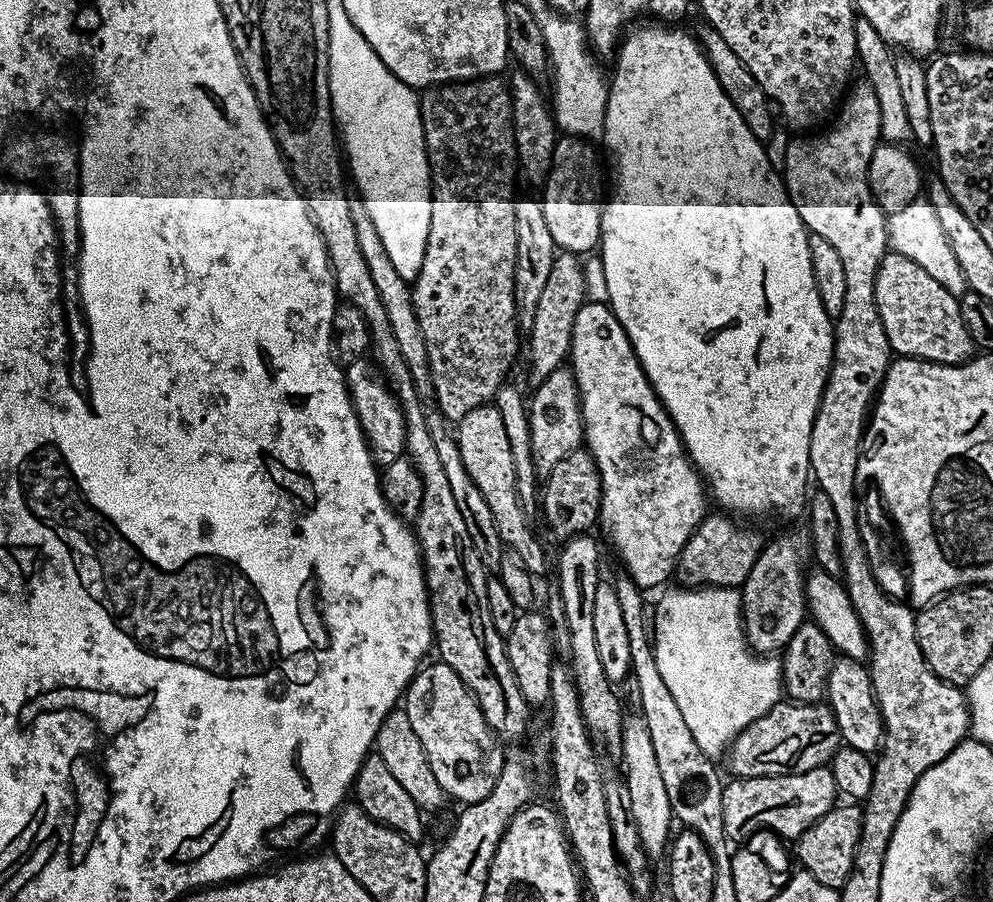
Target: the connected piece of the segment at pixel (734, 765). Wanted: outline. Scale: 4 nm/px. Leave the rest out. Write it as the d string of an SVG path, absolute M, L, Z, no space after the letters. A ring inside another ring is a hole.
M781 702L775 704L762 718L750 722L726 749L728 768L736 778L746 776L785 776L786 774L802 774L806 770L814 770L831 765L832 756L842 747L838 722L834 718L827 703L798 704Z

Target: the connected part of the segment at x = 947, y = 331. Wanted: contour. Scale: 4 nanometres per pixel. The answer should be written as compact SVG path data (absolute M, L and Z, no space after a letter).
M891 250L884 253L874 282L874 302L886 330L888 344L897 357L913 356L939 364L963 364L972 359L970 330L962 322L959 299L941 286L918 262Z

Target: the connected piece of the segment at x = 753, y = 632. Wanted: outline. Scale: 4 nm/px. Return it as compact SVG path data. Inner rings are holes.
M803 531L784 532L773 540L771 537L760 551L760 556L754 562L754 570L750 570L740 592L740 615L744 618L744 637L747 638L748 646L753 652L772 654L782 650L790 642L790 638L794 638L794 630L798 630L798 626L805 623L804 582L806 569L809 567L807 564L810 564L810 540Z

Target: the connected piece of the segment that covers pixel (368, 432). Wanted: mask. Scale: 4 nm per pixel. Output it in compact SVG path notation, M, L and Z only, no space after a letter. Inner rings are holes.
M368 358L358 359L347 365L346 379L348 397L352 400L373 460L377 465L385 466L403 457L406 452L406 430L408 429L404 421L404 410L400 407L400 401L396 399L396 393L382 379L377 365Z

